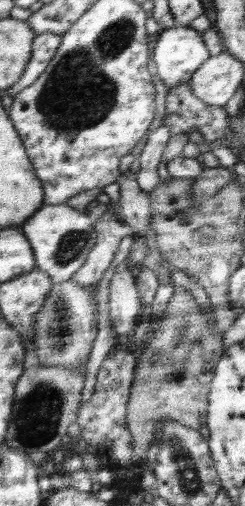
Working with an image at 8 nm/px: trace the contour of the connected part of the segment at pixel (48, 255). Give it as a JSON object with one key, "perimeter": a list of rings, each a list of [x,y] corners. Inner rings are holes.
{"perimeter":[[[69,203],[46,204],[22,228],[28,240],[31,240],[36,253],[37,267],[50,273],[55,284],[73,279],[87,266],[91,252],[95,250],[99,241],[96,221],[92,220],[87,211],[76,209]]]}

